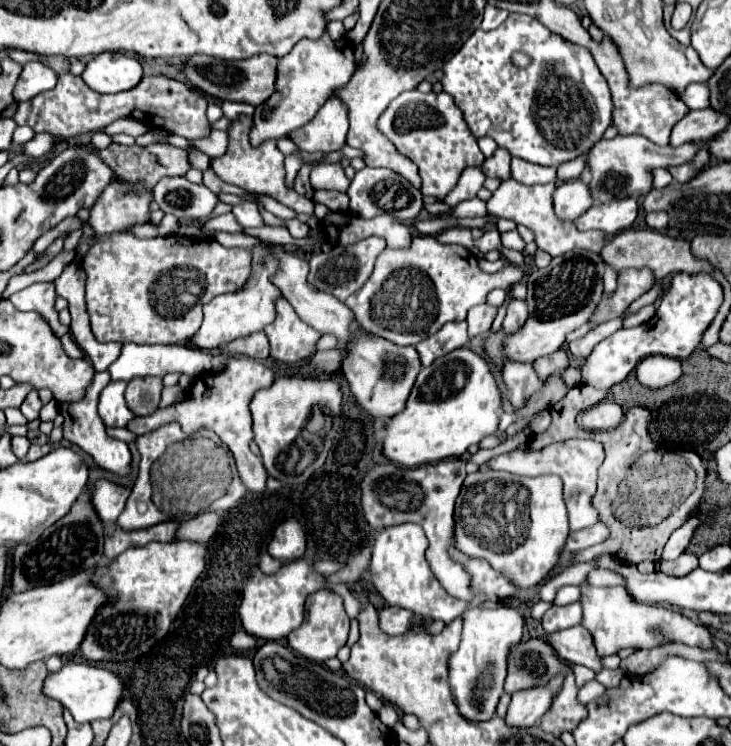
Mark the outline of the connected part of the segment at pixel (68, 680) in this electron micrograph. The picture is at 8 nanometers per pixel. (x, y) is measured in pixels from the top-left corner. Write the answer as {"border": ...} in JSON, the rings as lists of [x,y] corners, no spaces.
{"border":[[[75,662],[75,664],[67,664],[63,666],[57,674],[51,674],[49,678],[45,678],[43,690],[49,694],[49,698],[59,700],[75,718],[75,722],[79,724],[91,724],[95,720],[107,720],[115,714],[117,706],[123,702],[125,694],[123,694],[123,682],[109,670],[105,668],[97,668],[97,666],[89,666],[85,662]]]}

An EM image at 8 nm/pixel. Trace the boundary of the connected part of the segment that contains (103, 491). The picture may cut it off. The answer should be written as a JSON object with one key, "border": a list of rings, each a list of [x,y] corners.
{"border":[[[97,480],[93,484],[93,506],[97,508],[101,518],[117,518],[123,512],[129,492],[129,486],[121,486],[109,480]]]}

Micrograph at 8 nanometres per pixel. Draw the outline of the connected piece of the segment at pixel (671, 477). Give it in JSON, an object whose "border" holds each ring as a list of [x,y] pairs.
{"border":[[[587,384],[573,386],[563,400],[551,406],[553,422],[549,430],[533,436],[529,446],[533,450],[541,450],[547,444],[563,442],[567,438],[593,438],[605,446],[605,462],[599,470],[599,486],[593,498],[593,506],[599,510],[599,518],[609,526],[611,536],[605,540],[605,544],[575,554],[577,562],[593,560],[601,552],[617,556],[629,564],[639,564],[643,560],[659,562],[671,532],[685,524],[689,514],[695,512],[701,504],[707,468],[697,456],[685,458],[679,456],[679,452],[661,450],[649,434],[649,410],[643,406],[633,406],[625,420],[613,430],[583,430],[575,418],[581,410],[591,408],[593,394],[607,394],[607,390],[597,390]]]}

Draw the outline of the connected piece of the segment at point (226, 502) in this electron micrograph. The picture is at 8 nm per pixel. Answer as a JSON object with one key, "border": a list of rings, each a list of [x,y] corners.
{"border":[[[235,474],[235,476],[233,476],[233,482],[231,482],[231,486],[229,486],[229,490],[227,490],[227,494],[225,494],[223,498],[215,500],[215,502],[211,504],[211,510],[229,510],[229,508],[233,508],[233,504],[237,504],[237,502],[245,496],[245,492],[247,492],[245,484],[241,482],[239,474]]]}

